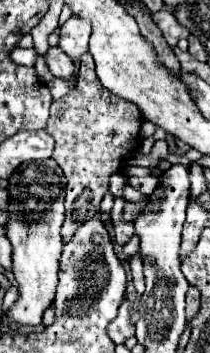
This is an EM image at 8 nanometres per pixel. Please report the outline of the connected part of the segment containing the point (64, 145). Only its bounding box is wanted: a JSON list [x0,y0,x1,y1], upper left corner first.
[45,54,143,242]

